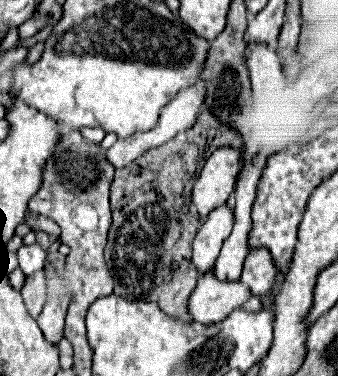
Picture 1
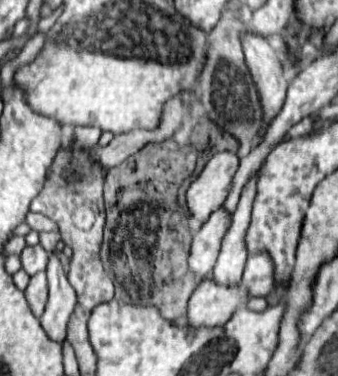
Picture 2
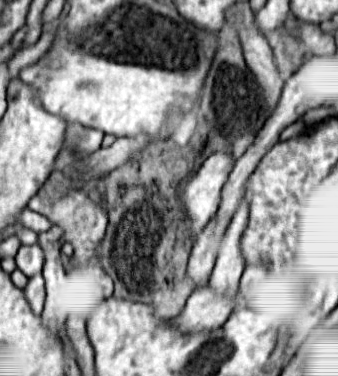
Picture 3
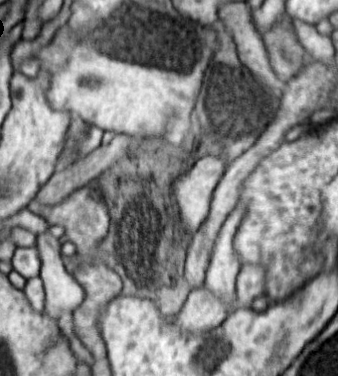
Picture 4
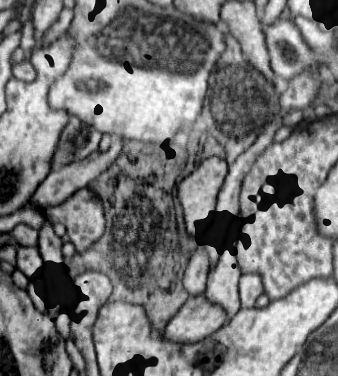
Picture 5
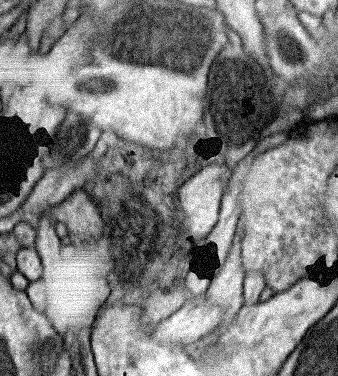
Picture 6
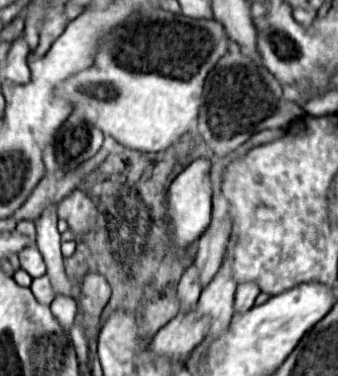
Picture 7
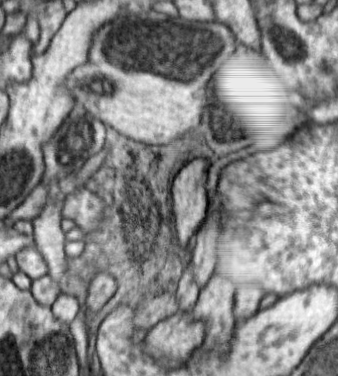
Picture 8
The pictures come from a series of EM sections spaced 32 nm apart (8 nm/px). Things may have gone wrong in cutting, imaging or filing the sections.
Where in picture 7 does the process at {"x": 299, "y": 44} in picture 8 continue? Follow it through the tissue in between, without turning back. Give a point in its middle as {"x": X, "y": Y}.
{"x": 308, "y": 56}

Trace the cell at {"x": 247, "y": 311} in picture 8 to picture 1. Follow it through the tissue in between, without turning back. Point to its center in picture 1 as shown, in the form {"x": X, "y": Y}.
{"x": 259, "y": 275}

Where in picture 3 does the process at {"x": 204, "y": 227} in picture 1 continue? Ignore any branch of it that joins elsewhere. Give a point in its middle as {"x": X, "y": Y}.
{"x": 204, "y": 257}

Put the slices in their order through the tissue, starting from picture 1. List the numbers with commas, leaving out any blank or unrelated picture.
1, 2, 3, 4, 5, 6, 7, 8

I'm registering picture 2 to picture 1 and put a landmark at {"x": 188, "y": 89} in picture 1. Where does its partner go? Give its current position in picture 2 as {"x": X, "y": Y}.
{"x": 186, "y": 86}

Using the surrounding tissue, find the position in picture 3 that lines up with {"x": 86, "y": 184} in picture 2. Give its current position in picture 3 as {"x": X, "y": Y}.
{"x": 89, "y": 184}

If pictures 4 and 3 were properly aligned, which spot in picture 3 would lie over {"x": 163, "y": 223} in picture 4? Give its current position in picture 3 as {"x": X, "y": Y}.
{"x": 165, "y": 226}

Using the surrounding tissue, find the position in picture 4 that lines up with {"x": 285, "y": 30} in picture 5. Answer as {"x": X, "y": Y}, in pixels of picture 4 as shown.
{"x": 281, "y": 31}

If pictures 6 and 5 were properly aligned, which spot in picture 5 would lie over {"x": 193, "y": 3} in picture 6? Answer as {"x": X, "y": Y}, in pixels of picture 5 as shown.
{"x": 192, "y": 12}

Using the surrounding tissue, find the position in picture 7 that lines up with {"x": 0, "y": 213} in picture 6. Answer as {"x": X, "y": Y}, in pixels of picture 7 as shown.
{"x": 3, "y": 212}

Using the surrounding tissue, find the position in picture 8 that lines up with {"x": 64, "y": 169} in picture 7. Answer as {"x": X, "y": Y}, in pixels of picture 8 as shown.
{"x": 68, "y": 168}

